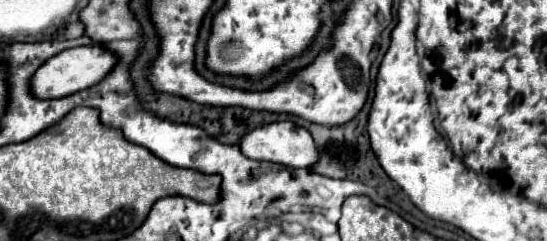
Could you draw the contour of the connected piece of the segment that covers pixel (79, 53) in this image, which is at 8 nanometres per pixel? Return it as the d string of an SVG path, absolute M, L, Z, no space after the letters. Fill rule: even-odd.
M96 45L96 47L74 47L64 49L58 55L50 57L46 63L42 63L36 73L30 77L30 91L36 99L60 99L70 93L78 93L82 89L88 89L102 81L106 71L110 71L116 63L116 55L108 49Z

